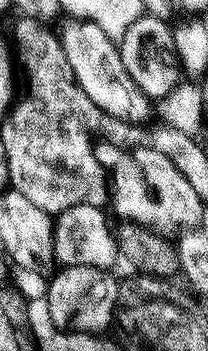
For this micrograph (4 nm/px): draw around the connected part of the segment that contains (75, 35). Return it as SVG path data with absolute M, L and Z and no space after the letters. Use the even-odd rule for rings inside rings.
M70 19L66 22L63 32L60 30L58 36L77 86L85 91L97 112L110 118L123 119L133 125L143 125L151 117L154 103L142 93L142 89L138 89L130 73L126 73L126 65L122 65L117 44L90 19Z

